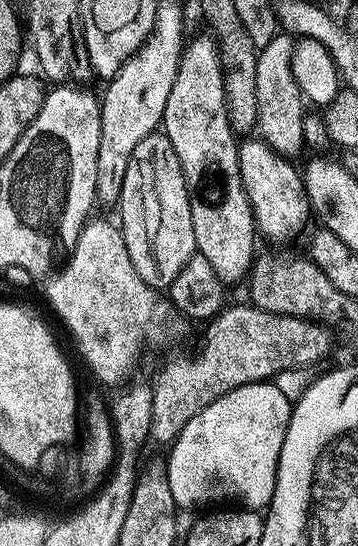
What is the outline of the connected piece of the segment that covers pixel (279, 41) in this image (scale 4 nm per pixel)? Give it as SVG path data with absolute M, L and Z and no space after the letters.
M278 32L264 48L259 49L255 62L255 92L257 93L258 116L256 132L261 141L272 150L287 158L294 158L304 148L302 124L306 113L304 97L294 80L292 70L295 39L288 34Z

